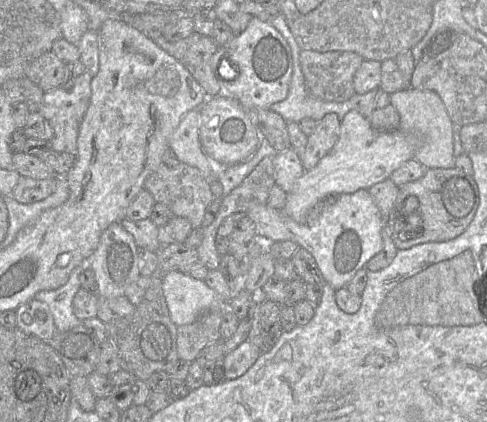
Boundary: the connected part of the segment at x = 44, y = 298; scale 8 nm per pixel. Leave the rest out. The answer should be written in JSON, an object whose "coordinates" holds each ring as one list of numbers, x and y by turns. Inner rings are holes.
{"coordinates":[[86,264,76,266,67,282,54,290,42,290,36,293,37,300,46,303,52,313,56,332,65,332,82,324,73,312,73,299,81,288,80,274,87,267]]}

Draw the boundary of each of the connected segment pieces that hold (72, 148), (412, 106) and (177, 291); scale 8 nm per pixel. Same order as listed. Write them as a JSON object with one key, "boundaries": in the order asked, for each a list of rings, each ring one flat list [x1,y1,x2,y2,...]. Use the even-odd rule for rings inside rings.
{"boundaries":[[[85,71,75,79,71,89,58,87,44,93,38,112,54,130,50,149,76,156,79,127,89,106,92,78]],[[407,88,389,94,390,103,396,108,400,119,398,129,409,139,418,139,413,158,426,168,455,167,454,124,439,95,431,90]],[[169,271,162,273,162,288,171,320,176,326,190,324,210,309,227,309,227,301,221,299,204,280,193,278,186,272]]]}

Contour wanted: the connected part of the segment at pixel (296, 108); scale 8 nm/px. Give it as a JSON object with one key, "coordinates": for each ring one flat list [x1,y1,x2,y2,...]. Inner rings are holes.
{"coordinates":[[282,13,272,15,270,24,285,38,290,46,293,72,289,91,285,99,274,103,269,109,277,112,286,122,300,122,304,118,320,121,326,114,335,113,342,122,344,115,351,111,349,99,343,102,329,102,311,97,306,89,301,70,300,53,302,49,295,41]]}

